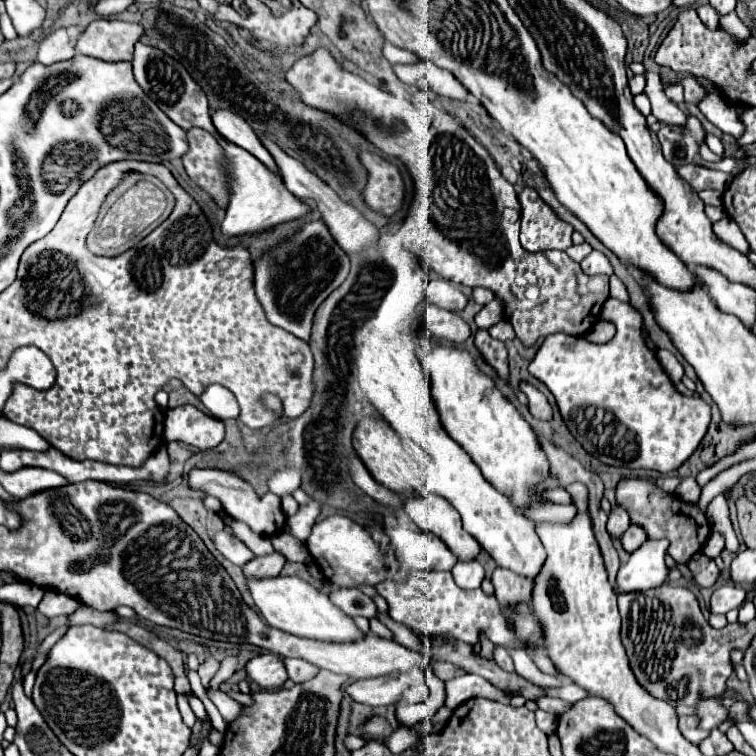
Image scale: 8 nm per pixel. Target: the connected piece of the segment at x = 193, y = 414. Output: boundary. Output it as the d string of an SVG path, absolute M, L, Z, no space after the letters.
M181 405L165 411L165 439L181 441L207 451L217 447L225 437L225 425L193 405Z

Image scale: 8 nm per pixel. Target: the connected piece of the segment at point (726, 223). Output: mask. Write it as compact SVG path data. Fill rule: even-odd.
M723 217L721 221L717 221L717 223L713 225L713 231L715 231L715 235L717 235L723 243L731 245L733 249L741 251L743 255L745 255L745 253L749 253L749 243L745 241L745 237L743 237L743 233L741 233L739 225L737 225L733 219Z

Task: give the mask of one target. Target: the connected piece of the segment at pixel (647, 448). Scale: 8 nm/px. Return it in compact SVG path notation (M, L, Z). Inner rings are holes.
M613 297L607 299L603 306L600 314L601 318L606 318L608 321L615 323L616 327L615 337L613 337L609 343L597 345L595 343L589 343L585 337L575 337L575 335L567 335L567 333L553 333L553 335L547 335L545 341L541 343L537 355L535 355L533 361L529 363L529 373L531 373L533 377L537 377L541 383L545 383L547 389L555 395L557 407L559 407L559 411L561 411L561 417L563 417L563 421L565 421L567 429L571 431L571 435L583 445L583 449L585 449L587 453L591 453L593 457L597 457L597 459L603 461L605 465L613 465L613 467L629 467L629 469L653 469L653 471L659 471L659 473L671 473L671 471L677 471L679 465L691 457L691 453L697 449L697 445L701 443L703 435L707 433L707 427L709 427L709 421L711 421L711 407L709 407L699 395L691 395L691 397L687 397L687 395L681 395L681 393L675 389L673 381L669 379L669 375L663 371L659 359L655 357L655 351L651 351L651 349L645 345L645 339L643 339L643 333L641 333L643 319L641 319L641 315L639 315L637 309L633 309L633 307L627 305L627 303L617 301L617 299L613 299ZM607 305L613 305L613 307L617 305L617 317L615 317L615 309L611 309L611 307L607 307Z

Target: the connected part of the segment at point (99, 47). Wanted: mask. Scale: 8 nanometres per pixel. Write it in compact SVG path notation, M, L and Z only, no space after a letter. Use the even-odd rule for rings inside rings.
M111 19L93 21L79 37L77 49L83 55L103 61L131 61L133 45L143 37L141 23Z

